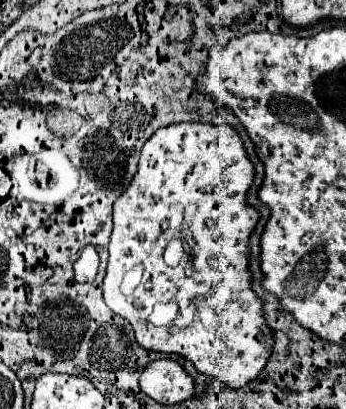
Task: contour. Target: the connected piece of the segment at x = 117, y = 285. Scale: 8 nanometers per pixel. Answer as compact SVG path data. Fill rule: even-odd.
M174 123L160 127L142 147L138 171L132 177L126 193L120 195L124 201L114 201L114 207L118 207L116 215L128 213L130 205L130 213L134 211L138 215L132 221L128 215L124 215L126 219L116 217L108 245L108 269L102 285L106 305L116 315L122 315L132 323L136 341L142 347L160 353L174 351L176 355L188 357L200 373L218 377L232 389L256 379L256 375L264 369L274 345L272 329L266 325L262 315L262 301L254 291L250 291L246 241L258 221L258 213L246 203L246 191L250 189L252 179L252 163L246 157L242 139L230 125ZM224 189L230 191L230 201L226 195L222 195ZM138 197L182 197L182 207L138 207ZM126 201L128 207L120 207ZM170 239L180 239L184 245L194 243L190 255L192 273L186 273L184 263L180 263L176 269L164 263L164 249Z

